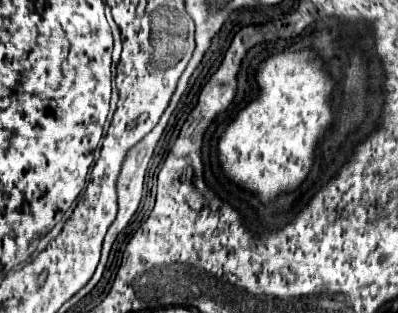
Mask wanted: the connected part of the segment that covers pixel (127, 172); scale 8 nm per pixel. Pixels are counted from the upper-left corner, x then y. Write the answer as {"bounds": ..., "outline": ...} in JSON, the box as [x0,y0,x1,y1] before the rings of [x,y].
{"bounds":[104,112,168,254],"outline":[[[168,112],[164,114],[164,118],[158,122],[158,126],[150,134],[146,134],[136,146],[132,146],[126,152],[126,158],[122,162],[122,170],[120,170],[120,176],[118,176],[118,184],[116,184],[118,216],[112,222],[112,226],[108,228],[108,234],[104,238],[104,254],[110,250],[116,236],[128,226],[130,218],[138,210],[138,204],[140,204],[140,198],[142,198],[144,174],[146,174],[148,162],[152,158],[152,152],[154,152],[160,136],[162,136],[166,120],[168,120]]]}

